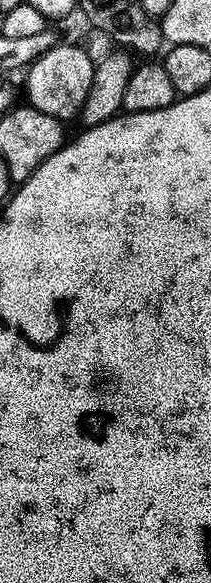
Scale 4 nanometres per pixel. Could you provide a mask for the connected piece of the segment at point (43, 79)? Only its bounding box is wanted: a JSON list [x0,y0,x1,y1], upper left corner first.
[25,43,95,119]

